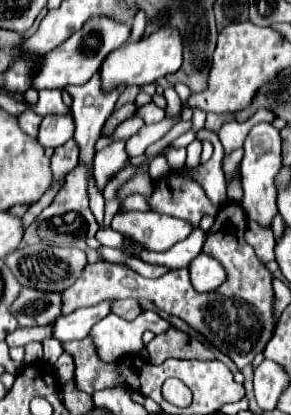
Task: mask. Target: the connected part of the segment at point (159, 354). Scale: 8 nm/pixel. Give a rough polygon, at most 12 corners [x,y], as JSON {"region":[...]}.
{"region":[[179,329],[157,335],[147,345],[149,361],[215,359],[205,341]]}

